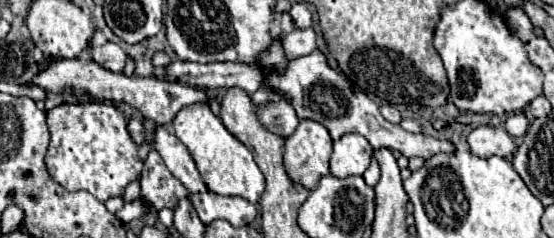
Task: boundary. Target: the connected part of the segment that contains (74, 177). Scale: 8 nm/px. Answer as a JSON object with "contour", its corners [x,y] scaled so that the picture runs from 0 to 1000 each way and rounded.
{"contour":[[[188,424],[112,433],[83,466],[83,508],[90,534],[83,702],[90,744],[119,803],[152,794],[188,853],[199,828],[217,828],[227,777],[253,744],[260,676],[249,660],[249,609],[231,550],[231,508],[217,450]]]}

